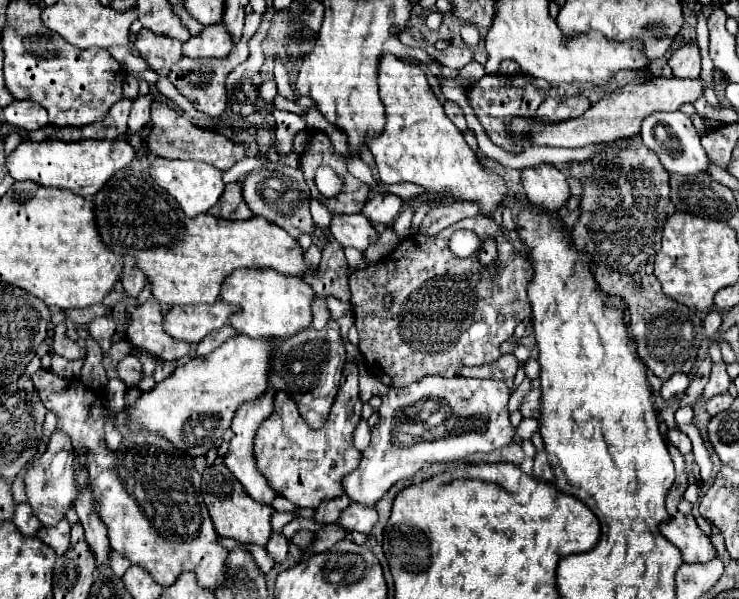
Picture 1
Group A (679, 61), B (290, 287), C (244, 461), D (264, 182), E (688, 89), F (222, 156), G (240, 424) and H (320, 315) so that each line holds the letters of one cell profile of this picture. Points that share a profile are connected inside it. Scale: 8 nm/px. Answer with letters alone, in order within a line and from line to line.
A
B
C G
D
E
F
H

